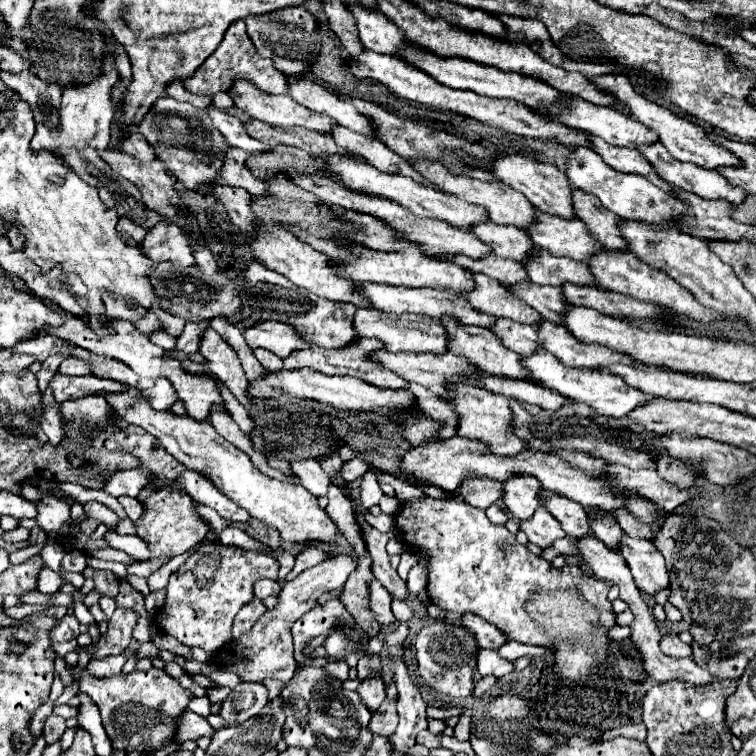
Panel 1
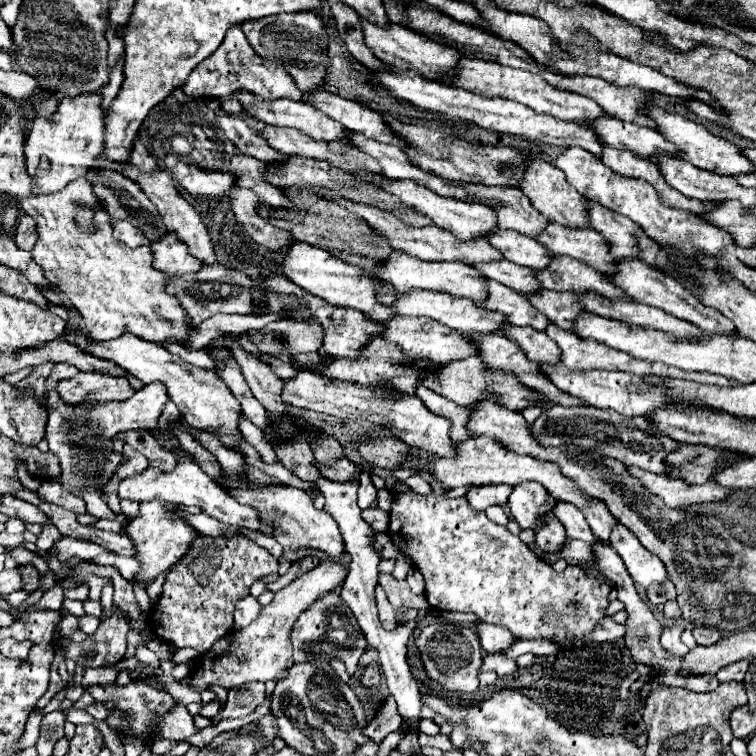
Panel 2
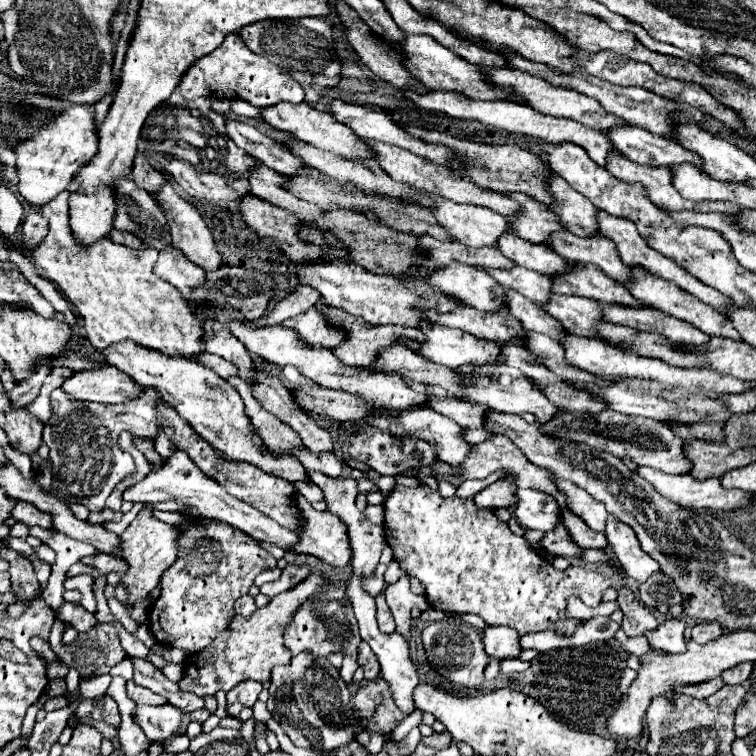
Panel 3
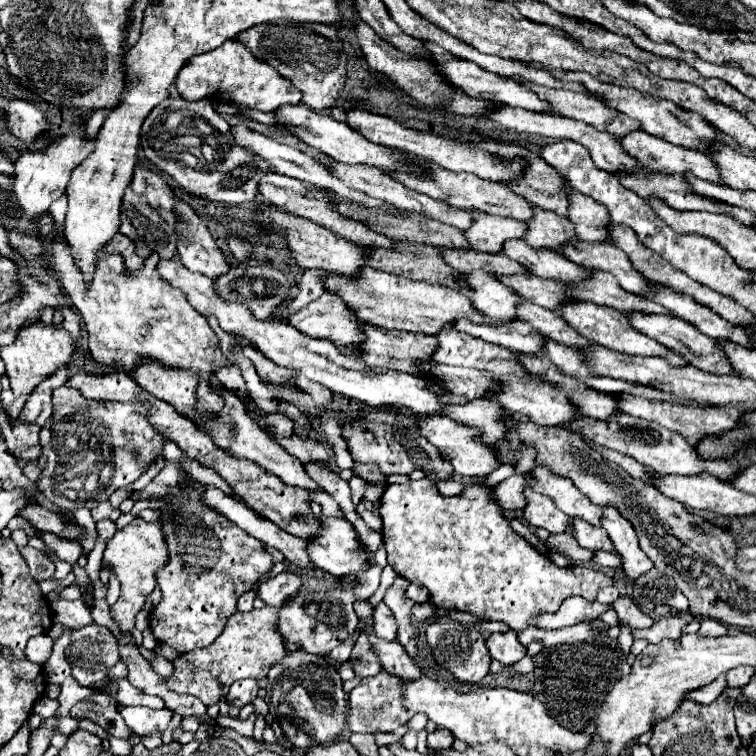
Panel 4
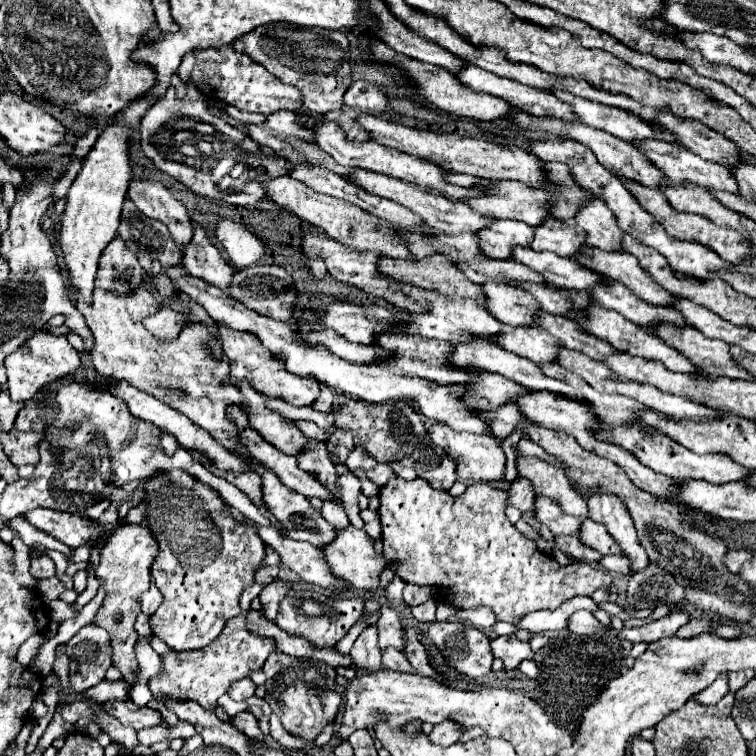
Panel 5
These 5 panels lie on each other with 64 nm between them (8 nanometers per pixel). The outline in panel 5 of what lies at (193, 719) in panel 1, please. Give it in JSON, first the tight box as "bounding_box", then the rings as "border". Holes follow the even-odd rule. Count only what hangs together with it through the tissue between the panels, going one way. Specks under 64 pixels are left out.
{"bounding_box":[106,702,164,730],"border":[[[106,702],[106,712],[116,716],[124,726],[130,726],[134,730],[152,728],[158,724],[164,724],[164,716],[148,706],[138,708],[132,702]]]}

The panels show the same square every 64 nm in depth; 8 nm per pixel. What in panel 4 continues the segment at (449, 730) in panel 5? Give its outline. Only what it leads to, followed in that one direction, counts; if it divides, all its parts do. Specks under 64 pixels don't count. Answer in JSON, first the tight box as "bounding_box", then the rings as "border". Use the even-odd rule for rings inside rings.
{"bounding_box":[428,726,455,750],"border":[[[438,726],[436,731],[430,732],[428,734],[428,746],[434,748],[434,750],[444,750],[450,748],[455,741],[454,736],[450,734],[450,731],[447,728]],[[444,736],[444,740],[442,740]],[[448,738],[448,740],[446,740]]]}

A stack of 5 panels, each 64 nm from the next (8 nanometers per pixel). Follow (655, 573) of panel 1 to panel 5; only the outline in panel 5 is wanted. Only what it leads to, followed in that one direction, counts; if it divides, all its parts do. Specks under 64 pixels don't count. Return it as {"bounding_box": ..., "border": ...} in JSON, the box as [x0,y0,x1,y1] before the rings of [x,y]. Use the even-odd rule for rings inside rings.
{"bounding_box":[588,496,650,572],"border":[[[614,496],[588,498],[588,506],[590,506],[590,518],[594,522],[604,524],[606,530],[610,532],[610,536],[622,548],[624,556],[630,562],[630,572],[638,572],[640,568],[646,568],[650,564],[650,560],[638,542],[636,528],[632,524],[632,518],[630,518],[626,506]]]}

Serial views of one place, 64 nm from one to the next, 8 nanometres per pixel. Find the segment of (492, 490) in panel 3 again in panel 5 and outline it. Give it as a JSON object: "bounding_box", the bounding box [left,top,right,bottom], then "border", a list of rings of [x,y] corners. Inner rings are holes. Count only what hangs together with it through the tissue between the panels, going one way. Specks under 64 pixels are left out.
{"bounding_box":[506,476,534,512],"border":[[[518,476],[506,488],[506,502],[508,502],[508,506],[518,508],[520,512],[532,512],[532,508],[534,508],[532,506],[532,502],[534,502],[532,484],[528,480],[524,480],[522,476]]]}

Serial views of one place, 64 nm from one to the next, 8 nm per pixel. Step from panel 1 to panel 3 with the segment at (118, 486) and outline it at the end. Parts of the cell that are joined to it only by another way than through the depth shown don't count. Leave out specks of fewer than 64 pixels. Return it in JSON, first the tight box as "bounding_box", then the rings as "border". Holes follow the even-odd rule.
{"bounding_box":[122,450,296,550],"border":[[[176,450],[160,470],[150,470],[144,480],[140,480],[138,484],[126,488],[122,498],[128,500],[128,502],[148,502],[148,504],[174,500],[174,502],[184,504],[186,510],[192,512],[192,514],[200,514],[202,518],[212,518],[212,520],[226,522],[226,524],[230,524],[230,526],[234,526],[234,528],[238,528],[238,530],[242,530],[246,534],[250,534],[256,540],[278,544],[284,550],[288,550],[296,542],[294,532],[288,532],[286,528],[276,524],[272,518],[264,516],[262,512],[256,512],[256,508],[252,508],[250,504],[244,504],[242,500],[236,500],[234,496],[224,492],[224,488],[218,482],[214,482],[200,468],[196,468],[196,464],[192,464],[188,454],[184,454],[180,450]]]}

